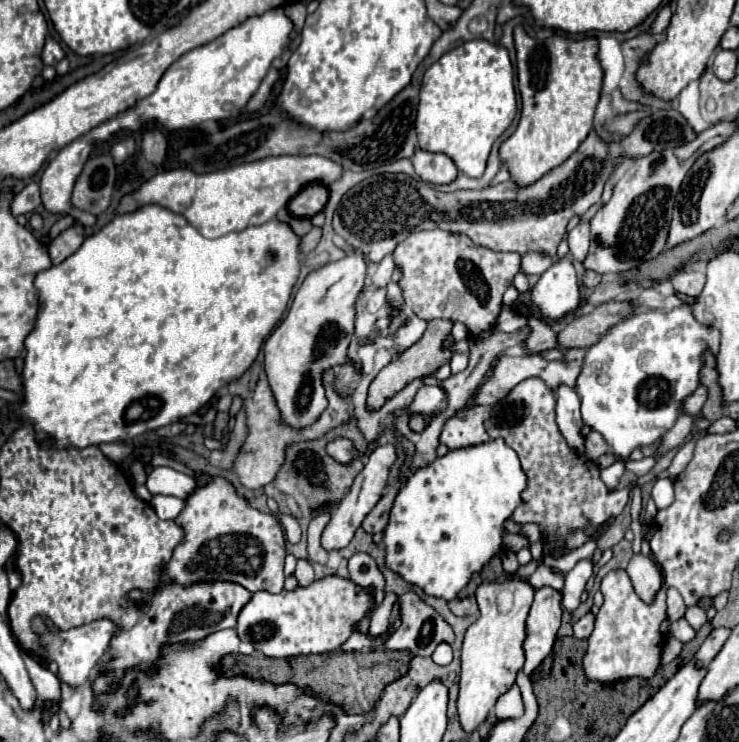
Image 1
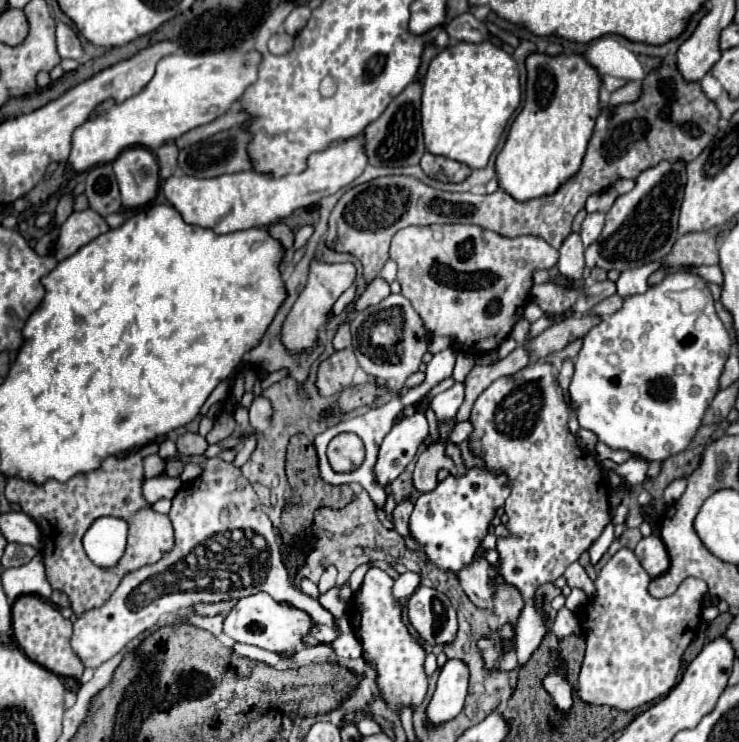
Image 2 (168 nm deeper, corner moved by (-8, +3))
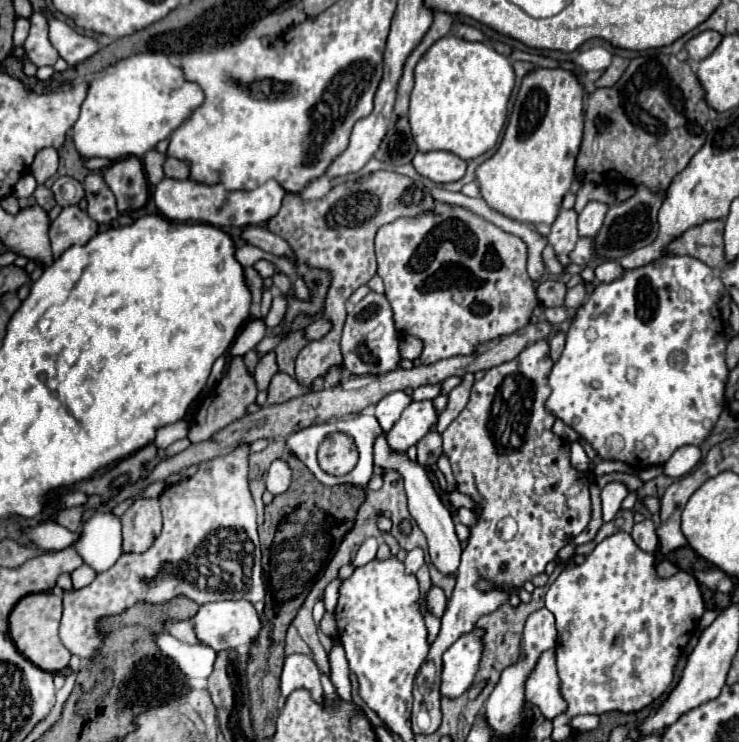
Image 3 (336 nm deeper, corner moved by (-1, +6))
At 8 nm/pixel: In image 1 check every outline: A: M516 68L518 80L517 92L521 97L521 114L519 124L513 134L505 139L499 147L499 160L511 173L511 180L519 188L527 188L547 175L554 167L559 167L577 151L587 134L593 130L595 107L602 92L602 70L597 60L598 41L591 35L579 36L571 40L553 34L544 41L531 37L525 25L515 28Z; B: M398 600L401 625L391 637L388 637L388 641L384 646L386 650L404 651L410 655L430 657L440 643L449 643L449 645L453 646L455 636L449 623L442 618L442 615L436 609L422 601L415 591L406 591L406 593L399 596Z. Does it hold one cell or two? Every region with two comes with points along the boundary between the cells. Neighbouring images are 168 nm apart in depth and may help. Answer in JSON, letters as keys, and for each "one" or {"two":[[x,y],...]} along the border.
{"A":"one","B":"one"}

